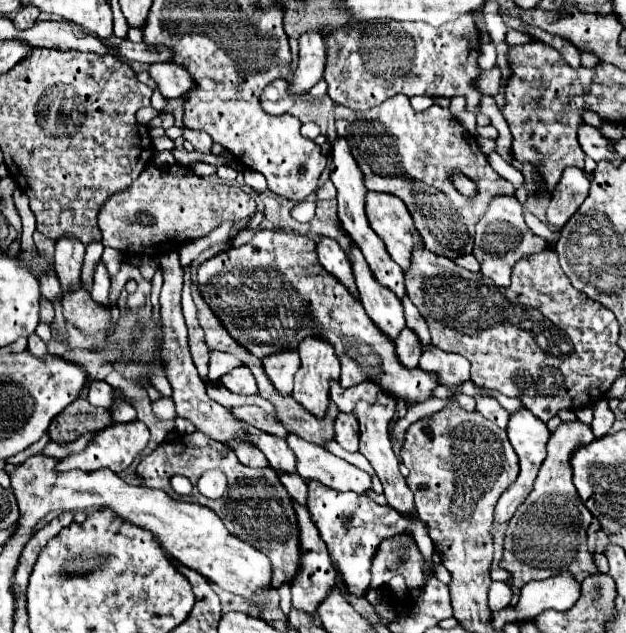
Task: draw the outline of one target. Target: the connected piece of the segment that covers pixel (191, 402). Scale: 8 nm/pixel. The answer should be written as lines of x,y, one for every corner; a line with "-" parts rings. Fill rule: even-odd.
165,252
159,258
159,264
163,268
163,290
159,296
161,302
161,326
163,326
163,346
161,346
161,358
165,366
167,380
171,382
173,388
173,402
177,408
177,416
187,418
199,432
205,436
217,440
217,442
229,442
229,440
247,440
243,434
243,428
235,422
235,418
223,408
221,404
213,402
207,392
205,392
205,382
201,380
191,354
187,346
187,326
183,320
181,312
181,288
183,288
183,268
179,264
179,254
177,252

